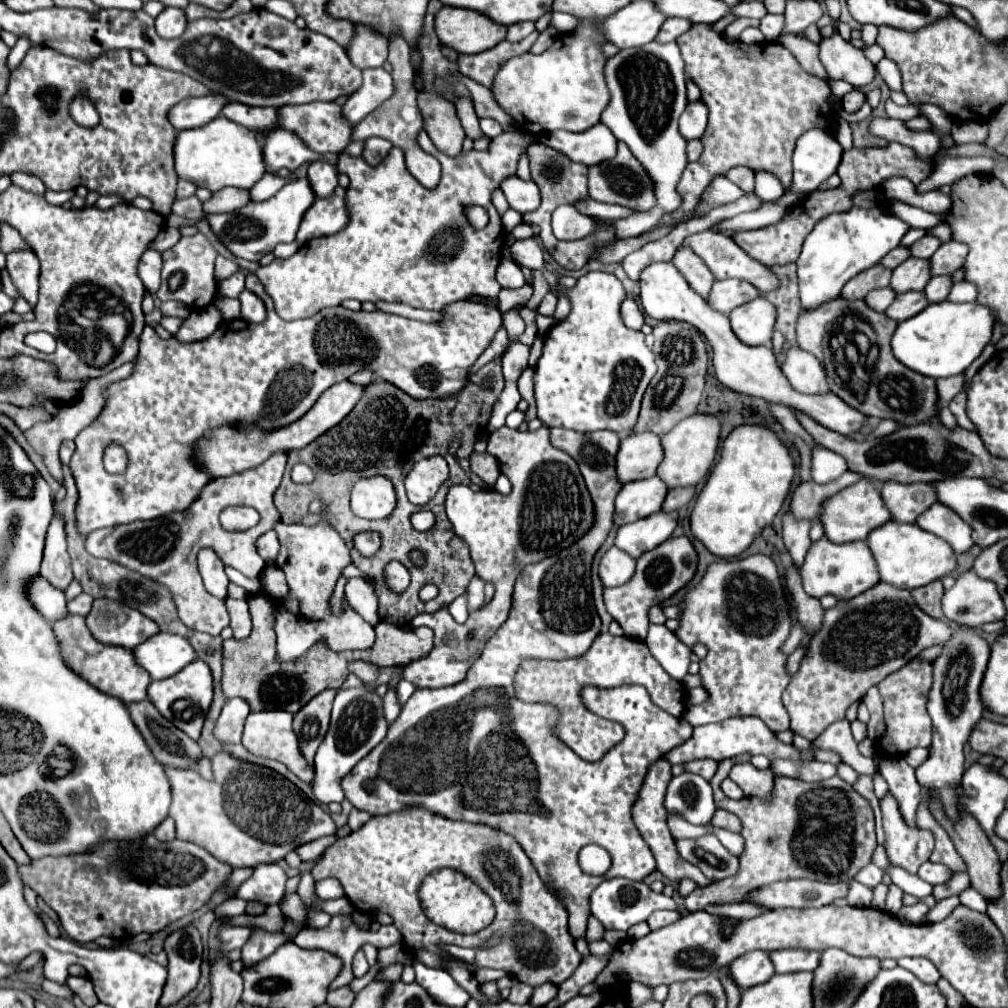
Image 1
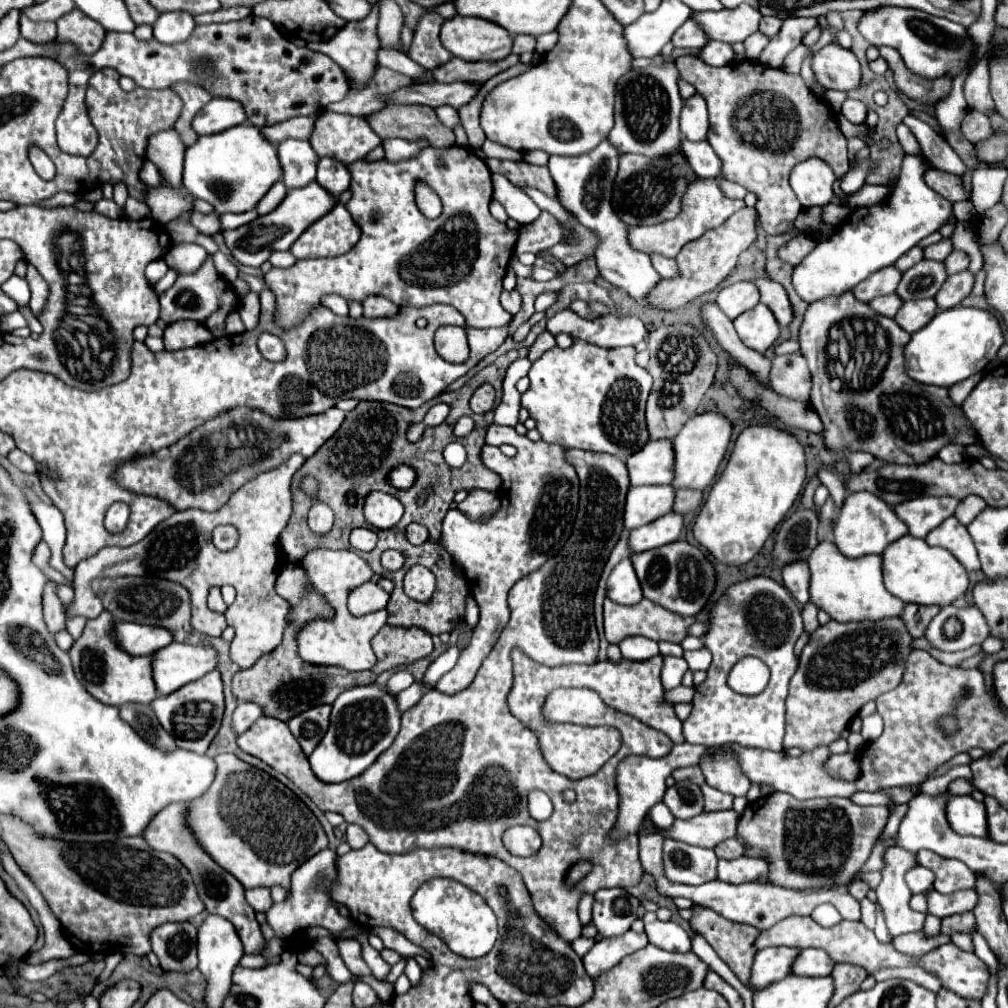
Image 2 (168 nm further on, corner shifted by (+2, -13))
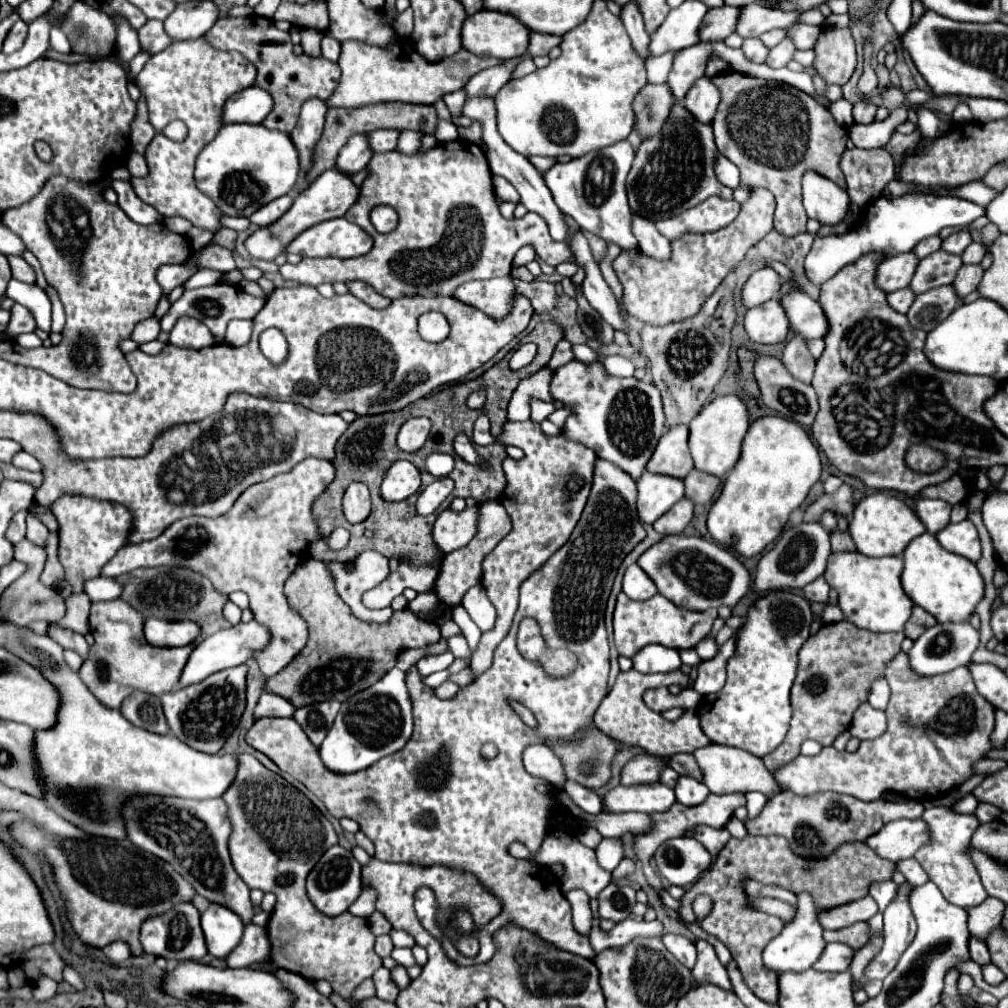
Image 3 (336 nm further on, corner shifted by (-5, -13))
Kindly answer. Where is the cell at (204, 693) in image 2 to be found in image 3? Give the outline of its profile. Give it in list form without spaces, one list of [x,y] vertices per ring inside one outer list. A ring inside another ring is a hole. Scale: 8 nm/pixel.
[[[239,665],[239,667],[217,671],[215,675],[209,675],[197,685],[163,693],[161,703],[171,733],[179,741],[183,741],[185,745],[197,751],[219,753],[227,737],[239,725],[239,719],[245,711],[245,687],[247,687],[245,677],[247,677],[247,665]]]

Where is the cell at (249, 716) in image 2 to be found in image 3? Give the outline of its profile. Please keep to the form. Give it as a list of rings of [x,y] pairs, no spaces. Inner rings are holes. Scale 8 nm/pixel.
[[[265,691],[259,697],[259,703],[255,707],[255,719],[261,719],[261,717],[293,717],[293,713],[295,713],[295,705],[291,701],[287,701],[281,695],[269,693],[269,691]]]

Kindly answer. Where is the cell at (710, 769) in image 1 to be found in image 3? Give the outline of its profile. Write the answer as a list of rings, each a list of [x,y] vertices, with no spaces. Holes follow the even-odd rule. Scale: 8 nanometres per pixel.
[[[679,753],[679,755],[673,755],[669,761],[667,761],[667,765],[673,769],[673,771],[677,771],[679,775],[693,775],[695,779],[703,779],[701,777],[701,771],[699,771],[699,767],[697,767],[697,763],[695,763],[695,759],[693,759],[693,755],[691,753]]]

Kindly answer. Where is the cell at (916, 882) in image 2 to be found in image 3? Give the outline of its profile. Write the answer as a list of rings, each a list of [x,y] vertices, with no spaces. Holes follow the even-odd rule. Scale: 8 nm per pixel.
[[[913,857],[897,861],[897,869],[903,873],[903,877],[907,879],[907,883],[913,885],[913,887],[923,885],[923,883],[929,881],[929,879],[927,879],[927,873],[923,871],[923,867],[919,867],[919,863],[917,863]]]

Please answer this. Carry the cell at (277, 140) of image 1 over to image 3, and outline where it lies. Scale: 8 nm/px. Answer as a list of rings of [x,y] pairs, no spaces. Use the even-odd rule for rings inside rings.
[[[307,99],[301,107],[299,123],[291,131],[291,139],[293,139],[295,147],[299,147],[299,155],[303,155],[303,173],[311,165],[311,151],[313,151],[315,143],[319,141],[319,135],[323,133],[325,113],[327,113],[325,101]]]

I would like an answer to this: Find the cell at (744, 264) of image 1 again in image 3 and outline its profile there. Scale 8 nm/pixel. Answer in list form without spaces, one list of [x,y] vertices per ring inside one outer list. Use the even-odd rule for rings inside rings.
[[[789,291],[781,303],[787,311],[789,323],[799,335],[805,339],[825,339],[829,333],[829,321],[815,299],[811,299],[807,293],[799,295],[799,291]]]

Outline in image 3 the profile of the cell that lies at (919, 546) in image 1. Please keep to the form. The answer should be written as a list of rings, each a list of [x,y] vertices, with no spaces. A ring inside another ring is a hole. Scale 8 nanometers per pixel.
[[[923,533],[907,545],[903,553],[905,569],[901,575],[905,593],[915,605],[929,611],[939,623],[965,623],[975,613],[977,603],[985,595],[985,581],[973,561],[949,553],[939,545],[935,535]]]

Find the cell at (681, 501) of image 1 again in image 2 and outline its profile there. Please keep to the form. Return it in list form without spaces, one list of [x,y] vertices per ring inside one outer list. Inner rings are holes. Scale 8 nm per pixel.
[[[676,491],[676,499],[674,499],[674,513],[686,515],[686,513],[694,513],[696,507],[700,505],[702,499],[702,491]]]

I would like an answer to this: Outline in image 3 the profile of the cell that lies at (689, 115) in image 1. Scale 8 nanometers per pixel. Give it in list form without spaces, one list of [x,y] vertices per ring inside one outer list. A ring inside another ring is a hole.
[[[701,77],[697,79],[691,89],[687,91],[683,105],[701,121],[701,123],[711,123],[711,119],[715,117],[717,105],[721,101],[719,89],[711,83],[711,77]]]

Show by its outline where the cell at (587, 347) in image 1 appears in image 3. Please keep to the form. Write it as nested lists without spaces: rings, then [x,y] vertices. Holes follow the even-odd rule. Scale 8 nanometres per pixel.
[[[575,359],[553,373],[551,395],[555,401],[573,407],[573,413],[567,417],[563,427],[569,439],[591,447],[597,451],[597,457],[627,471],[635,481],[643,475],[645,465],[665,431],[663,403],[653,383],[611,377],[605,373],[601,361],[587,367]]]

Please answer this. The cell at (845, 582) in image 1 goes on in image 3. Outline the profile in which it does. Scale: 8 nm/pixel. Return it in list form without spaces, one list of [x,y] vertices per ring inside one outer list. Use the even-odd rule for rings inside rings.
[[[831,553],[825,581],[837,589],[839,593],[839,607],[847,621],[855,623],[857,627],[869,631],[903,631],[913,601],[905,595],[901,587],[901,571],[903,571],[903,557],[867,557],[861,553]]]

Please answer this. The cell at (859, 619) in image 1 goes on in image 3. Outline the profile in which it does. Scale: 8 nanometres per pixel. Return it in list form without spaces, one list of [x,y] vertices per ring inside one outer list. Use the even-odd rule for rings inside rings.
[[[849,621],[823,625],[815,635],[811,635],[799,651],[797,677],[791,687],[791,727],[785,741],[763,757],[767,771],[775,773],[779,767],[799,757],[799,747],[805,739],[831,745],[839,733],[847,731],[853,713],[867,701],[869,685],[877,677],[883,677],[887,659],[893,659],[901,651],[903,639],[903,633],[871,633]]]

